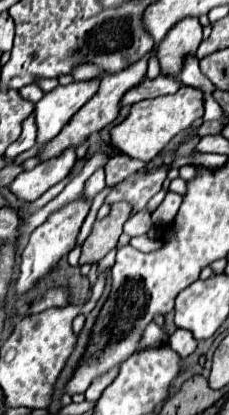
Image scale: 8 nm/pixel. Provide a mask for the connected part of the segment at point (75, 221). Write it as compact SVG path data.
M80 195L76 201L60 207L58 211L54 211L46 223L42 223L32 235L30 235L30 241L26 245L26 249L22 251L22 263L20 263L20 277L18 277L18 283L16 283L16 291L18 295L24 295L28 289L34 287L34 283L44 277L46 273L50 273L56 263L68 255L70 249L74 249L74 243L76 243L76 237L78 237L78 231L86 219L90 211L90 201Z

